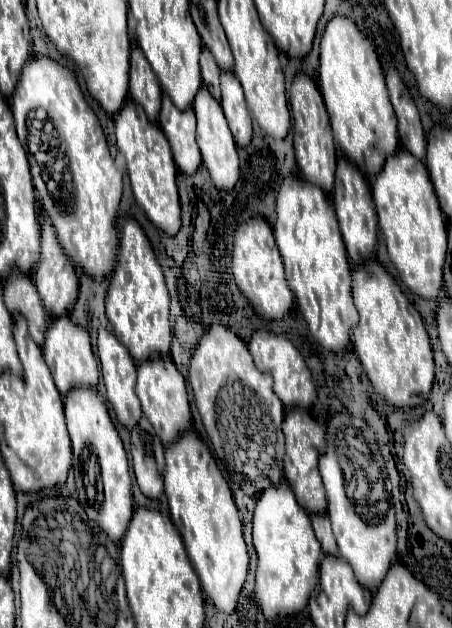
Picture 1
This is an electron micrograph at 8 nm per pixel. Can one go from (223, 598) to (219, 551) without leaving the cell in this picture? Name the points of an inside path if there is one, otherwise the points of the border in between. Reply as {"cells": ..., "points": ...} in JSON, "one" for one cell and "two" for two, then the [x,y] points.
{"cells":"one","points":[[220,575]]}

